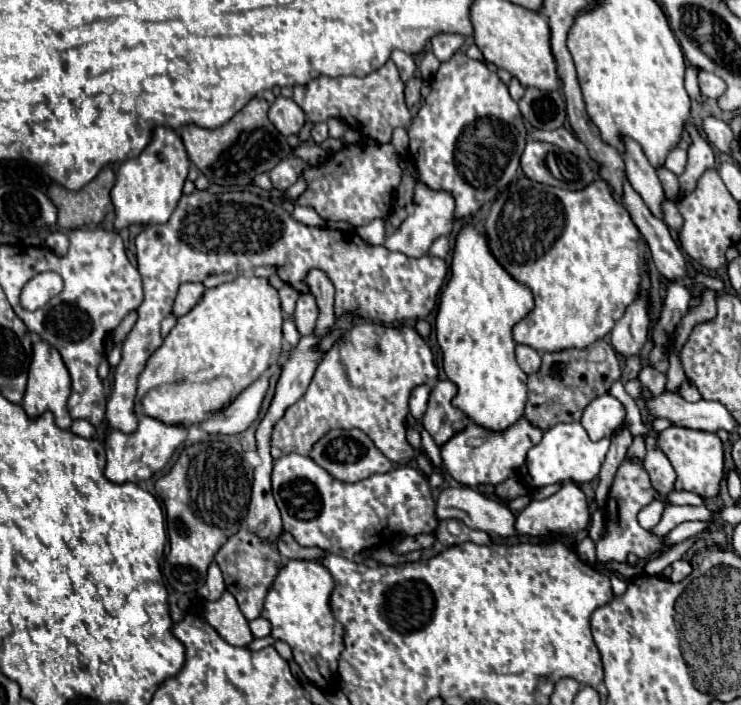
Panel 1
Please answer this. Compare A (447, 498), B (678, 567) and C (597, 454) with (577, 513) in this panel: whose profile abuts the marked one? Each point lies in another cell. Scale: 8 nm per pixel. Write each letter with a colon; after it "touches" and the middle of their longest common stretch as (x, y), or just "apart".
A: touches (514, 525)
B: apart
C: touches (571, 480)

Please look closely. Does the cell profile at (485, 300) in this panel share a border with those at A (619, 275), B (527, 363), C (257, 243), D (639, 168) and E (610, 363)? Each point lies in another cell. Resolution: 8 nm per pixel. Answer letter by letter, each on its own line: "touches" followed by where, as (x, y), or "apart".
A: touches (514, 279)
B: touches (518, 362)
C: touches (439, 293)
D: apart
E: touches (526, 395)

